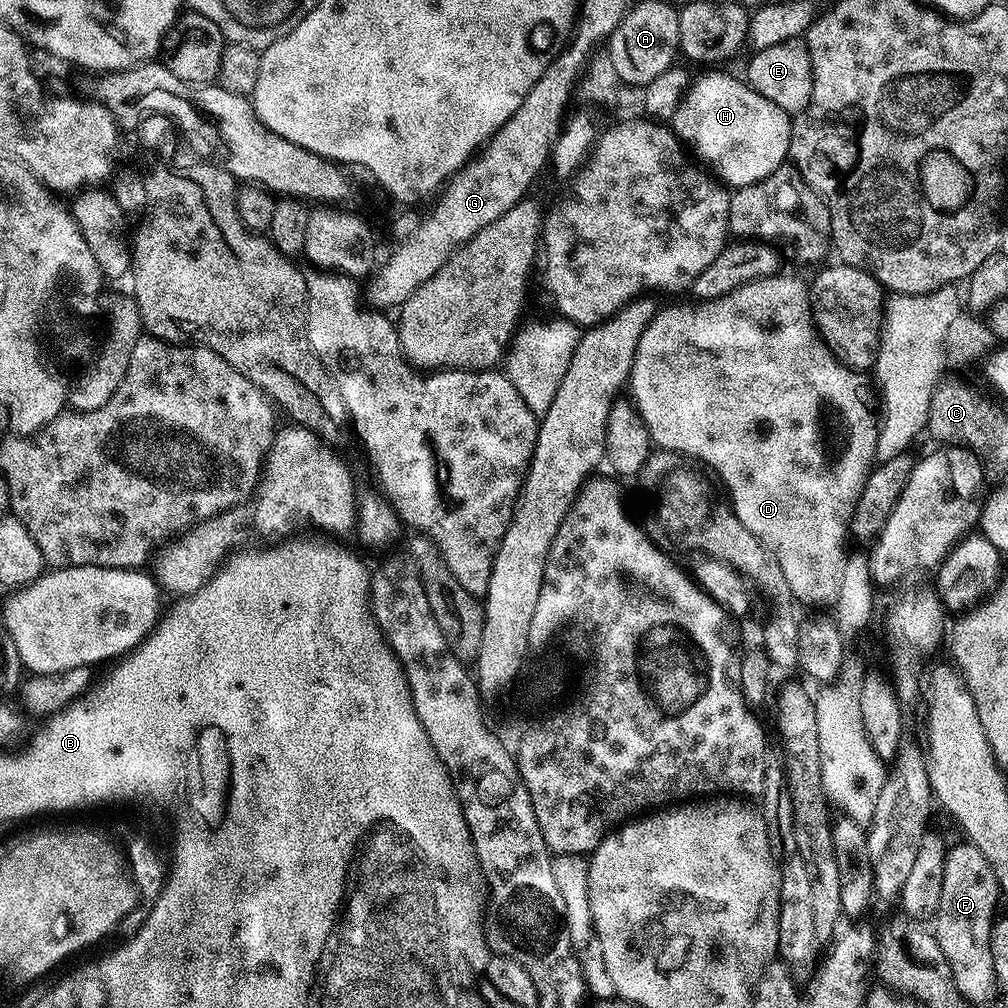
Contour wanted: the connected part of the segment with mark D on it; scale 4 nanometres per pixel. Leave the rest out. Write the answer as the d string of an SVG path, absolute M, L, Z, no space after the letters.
M784 275L764 276L761 280L752 280L722 298L697 304L687 302L688 304L672 304L669 308L661 307L642 332L642 338L638 338L638 350L634 354L634 366L632 375L628 377L627 387L632 388L631 403L657 449L674 452L693 461L701 460L720 475L720 480L728 491L726 500L733 514L778 562L782 578L786 578L791 599L801 600L804 604L831 605L835 601L836 591L840 588L840 569L846 561L844 539L847 541L850 536L848 524L852 520L854 506L862 494L864 484L868 481L868 473L872 471L877 459L878 416L874 408L872 412L871 406L868 405L868 380L864 377L867 375L855 368L847 368L825 346L824 339L816 331L816 325L812 322L809 285L805 281L803 284L792 276Z

